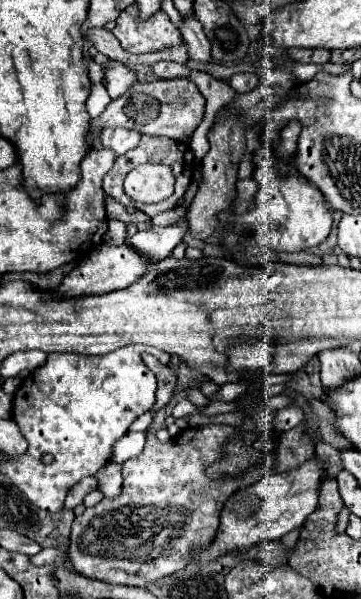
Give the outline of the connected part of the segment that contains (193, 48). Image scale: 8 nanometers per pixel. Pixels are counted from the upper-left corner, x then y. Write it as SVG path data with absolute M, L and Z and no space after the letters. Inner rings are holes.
M183 17L181 25L177 27L183 35L187 51L195 61L209 61L211 59L211 43L207 41L201 23L195 17Z

